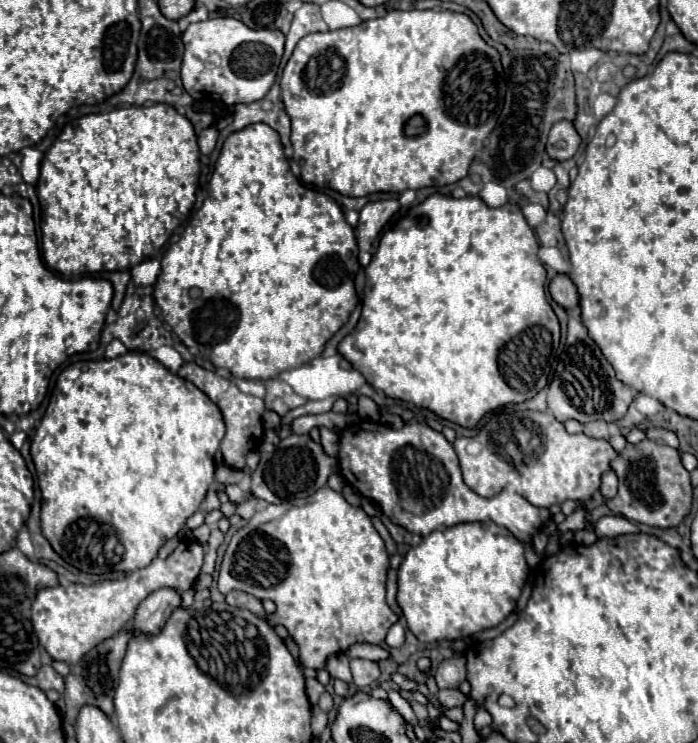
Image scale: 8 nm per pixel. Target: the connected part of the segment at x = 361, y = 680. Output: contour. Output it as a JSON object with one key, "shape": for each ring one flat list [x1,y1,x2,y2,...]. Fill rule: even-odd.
{"shape":[[351,660,351,673,353,676,353,682,363,688,363,686,369,686,373,684,377,678,379,678,379,664,377,662,371,662,371,660]]}

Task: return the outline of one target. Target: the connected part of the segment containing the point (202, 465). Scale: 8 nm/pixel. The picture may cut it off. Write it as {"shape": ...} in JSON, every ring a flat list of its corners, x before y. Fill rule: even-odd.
{"shape":[[127,352,125,356,111,358,111,360,89,360,89,362,75,362,67,366,51,392,51,400,47,406,47,412,41,420,41,426,37,428,33,440,31,440,31,456,37,470,37,480,41,488,41,528,43,536,49,540,53,550,71,566,75,566,81,572,87,574,109,574,109,572,131,572,149,566,153,558,157,558,159,548,165,544,165,540,177,536,181,528,185,526,187,518,193,516,201,502,205,500,205,494,213,482,215,462,213,456,219,448,219,442,225,436,225,424,221,410,215,402,211,402,197,386,193,386,189,380,171,374,163,364,159,364,153,356,145,352]]}

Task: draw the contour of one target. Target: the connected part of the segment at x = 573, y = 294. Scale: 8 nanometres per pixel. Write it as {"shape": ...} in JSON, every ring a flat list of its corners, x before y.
{"shape":[[557,274,557,276,551,280,549,292,551,292,553,300,555,300,559,306,563,306,565,310,577,306,577,302,579,302,577,288,575,288,575,284,569,280,569,276,565,276,565,274]]}

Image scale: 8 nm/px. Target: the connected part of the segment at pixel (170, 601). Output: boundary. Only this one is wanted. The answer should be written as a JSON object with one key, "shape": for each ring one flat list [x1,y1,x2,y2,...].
{"shape":[[161,588,153,592,135,612,133,618,133,636,137,634,159,634,161,626,165,626,171,612,179,606,179,594,169,588]]}

